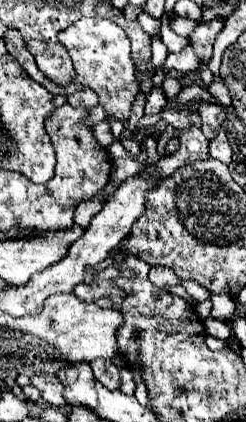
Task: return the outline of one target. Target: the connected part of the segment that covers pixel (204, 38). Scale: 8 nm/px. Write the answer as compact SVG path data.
M217 16L211 22L201 22L199 28L191 34L193 36L193 48L199 54L201 60L209 60L211 58L211 50L213 50L213 42L217 32L223 28L223 18Z

